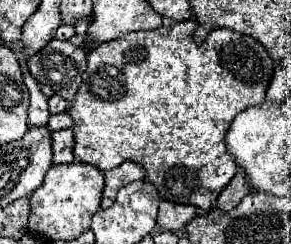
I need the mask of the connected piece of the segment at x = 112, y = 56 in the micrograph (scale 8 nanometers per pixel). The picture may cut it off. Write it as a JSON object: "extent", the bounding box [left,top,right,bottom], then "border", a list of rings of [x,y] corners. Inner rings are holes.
{"extent":[70,19,274,211],"border":[[[188,19],[188,21],[172,23],[170,27],[160,27],[160,29],[154,29],[154,31],[134,31],[134,33],[122,35],[122,37],[110,41],[110,43],[102,43],[98,47],[90,49],[88,51],[88,67],[82,73],[82,85],[80,85],[78,93],[76,93],[74,109],[72,109],[70,115],[74,119],[74,125],[72,125],[72,131],[74,131],[74,155],[76,155],[78,161],[94,165],[100,171],[110,171],[112,167],[120,165],[126,159],[136,161],[138,165],[144,167],[148,181],[156,185],[156,189],[162,195],[162,199],[172,201],[172,203],[182,203],[182,205],[194,205],[194,207],[200,207],[200,209],[208,211],[208,209],[212,209],[214,201],[220,197],[220,191],[238,173],[238,165],[232,161],[232,157],[230,157],[230,153],[226,151],[226,145],[224,145],[226,131],[228,131],[230,123],[234,121],[234,117],[240,111],[244,111],[248,107],[254,107],[254,105],[260,105],[264,101],[266,89],[268,89],[268,85],[272,81],[272,75],[274,75],[274,61],[270,59],[266,49],[256,39],[252,39],[248,35],[242,35],[242,33],[236,33],[236,31],[228,31],[228,29],[212,29],[206,35],[204,43],[198,45],[192,39],[196,27],[198,25]]]}

